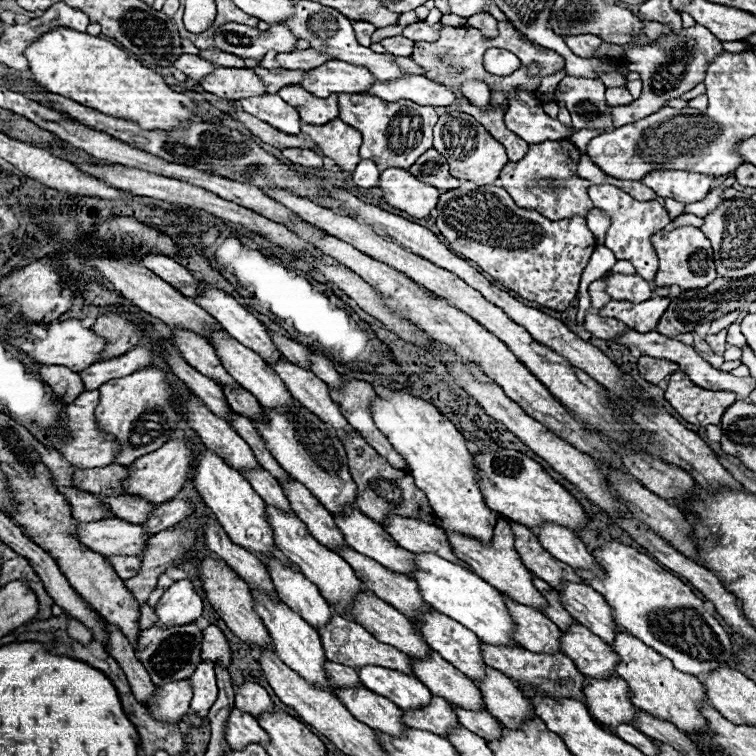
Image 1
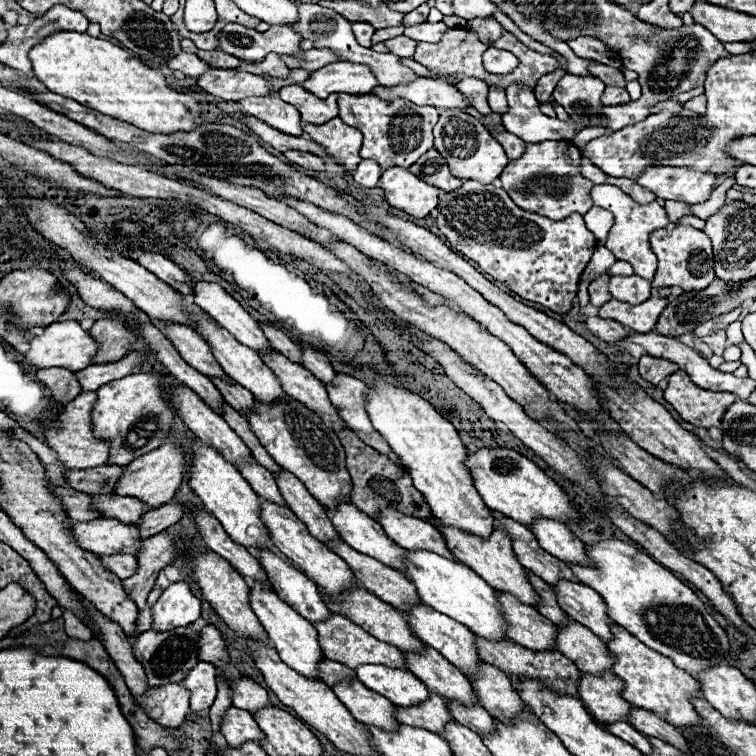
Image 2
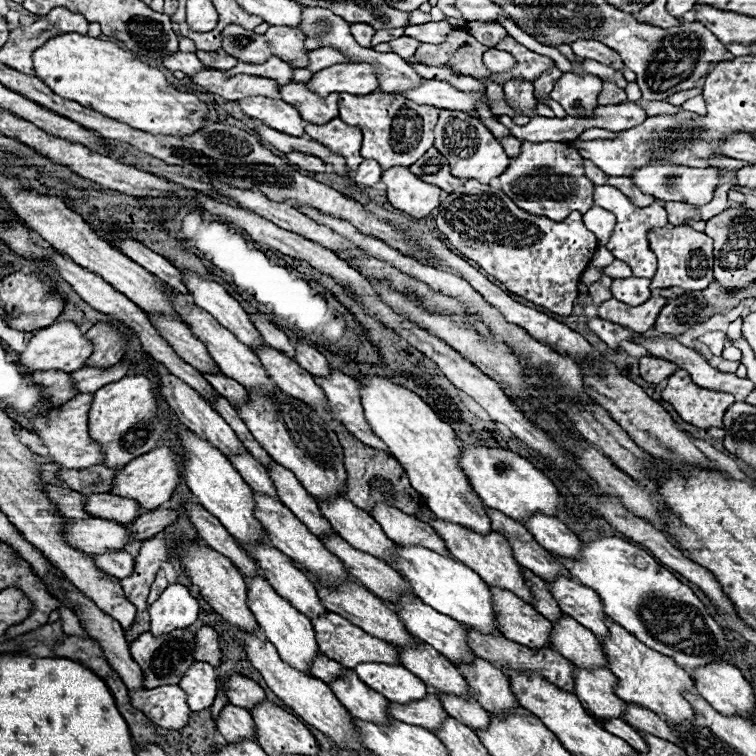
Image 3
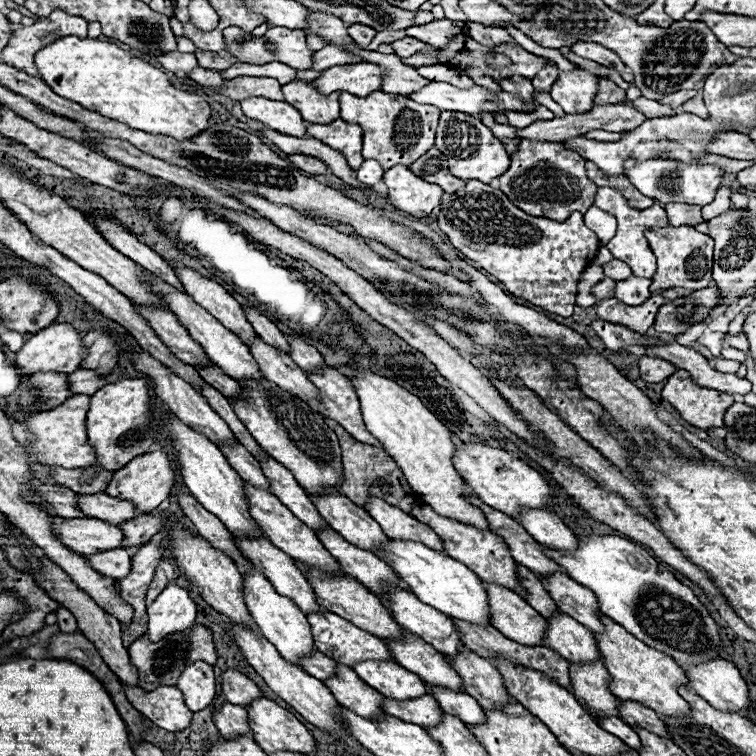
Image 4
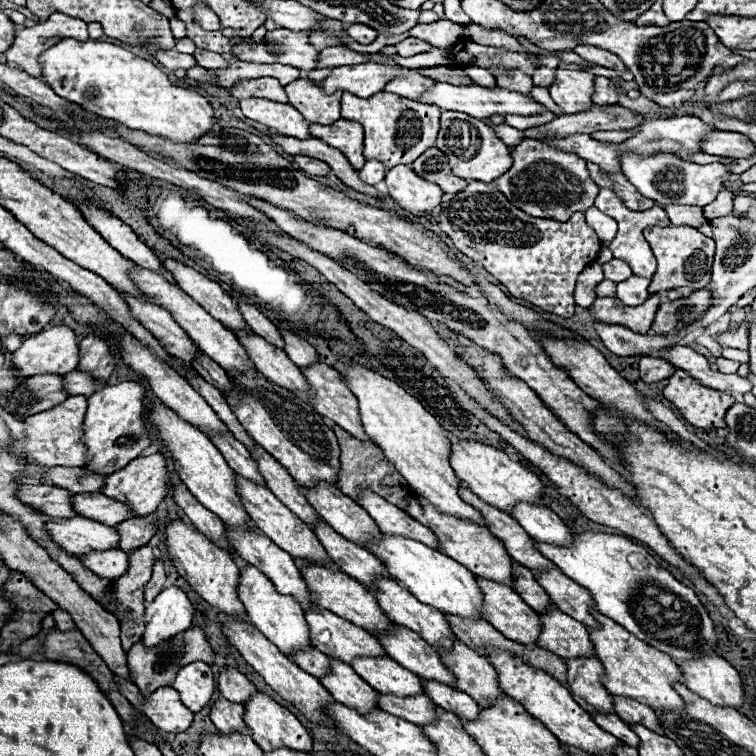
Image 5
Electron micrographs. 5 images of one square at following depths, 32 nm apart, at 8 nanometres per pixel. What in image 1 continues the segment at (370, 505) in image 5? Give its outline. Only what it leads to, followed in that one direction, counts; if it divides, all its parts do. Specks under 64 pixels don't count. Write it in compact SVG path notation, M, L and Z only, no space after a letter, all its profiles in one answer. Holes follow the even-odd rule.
M392 516L388 524L384 524L388 534L406 550L410 552L422 552L422 554L438 554L440 558L446 558L454 564L462 564L464 568L470 568L464 560L460 560L448 542L446 532L440 526L424 524L420 520L404 520L402 516Z

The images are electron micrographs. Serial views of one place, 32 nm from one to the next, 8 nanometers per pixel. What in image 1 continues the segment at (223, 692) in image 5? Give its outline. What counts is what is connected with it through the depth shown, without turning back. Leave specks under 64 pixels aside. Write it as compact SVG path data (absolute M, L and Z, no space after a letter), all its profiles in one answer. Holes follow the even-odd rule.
M244 682L236 688L236 704L238 710L248 712L252 716L262 716L264 712L274 712L274 702L268 696L268 692L252 682Z

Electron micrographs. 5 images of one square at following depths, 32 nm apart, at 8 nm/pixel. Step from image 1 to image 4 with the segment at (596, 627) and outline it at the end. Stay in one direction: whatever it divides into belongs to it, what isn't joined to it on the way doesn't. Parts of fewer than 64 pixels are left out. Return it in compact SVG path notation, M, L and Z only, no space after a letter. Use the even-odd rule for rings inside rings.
M562 572L542 578L542 582L562 614L572 616L592 632L604 632L604 624L600 622L602 616L600 604L592 594L592 590L576 584L572 578L564 576Z

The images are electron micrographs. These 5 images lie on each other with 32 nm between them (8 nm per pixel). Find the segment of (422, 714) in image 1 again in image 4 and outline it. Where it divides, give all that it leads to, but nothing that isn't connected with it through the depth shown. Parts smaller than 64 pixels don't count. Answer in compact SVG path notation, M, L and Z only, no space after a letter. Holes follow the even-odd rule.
M426 694L420 696L416 700L408 700L408 702L400 702L400 700L384 700L384 712L410 722L410 724L418 724L422 728L434 728L440 724L444 712L440 708L440 704L434 700L434 696Z

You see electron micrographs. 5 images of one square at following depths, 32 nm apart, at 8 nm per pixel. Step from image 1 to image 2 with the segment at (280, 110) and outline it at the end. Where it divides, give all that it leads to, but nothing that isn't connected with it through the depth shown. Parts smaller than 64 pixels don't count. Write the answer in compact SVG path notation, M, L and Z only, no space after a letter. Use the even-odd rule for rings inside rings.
M277 96L244 98L244 100L240 100L240 106L242 106L242 112L256 116L258 120L266 122L268 126L272 126L284 134L292 134L292 136L302 134L302 122L300 122L298 110Z

